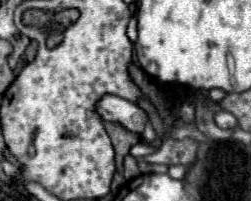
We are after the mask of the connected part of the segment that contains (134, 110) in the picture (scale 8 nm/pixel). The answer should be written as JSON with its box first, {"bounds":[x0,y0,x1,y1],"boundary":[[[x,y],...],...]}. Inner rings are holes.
{"bounds":[98,96,148,134],"boundary":[[[104,96],[98,102],[98,114],[106,120],[106,122],[114,122],[120,124],[122,128],[142,134],[146,122],[148,122],[148,114],[138,106],[132,104],[120,96]]]}

